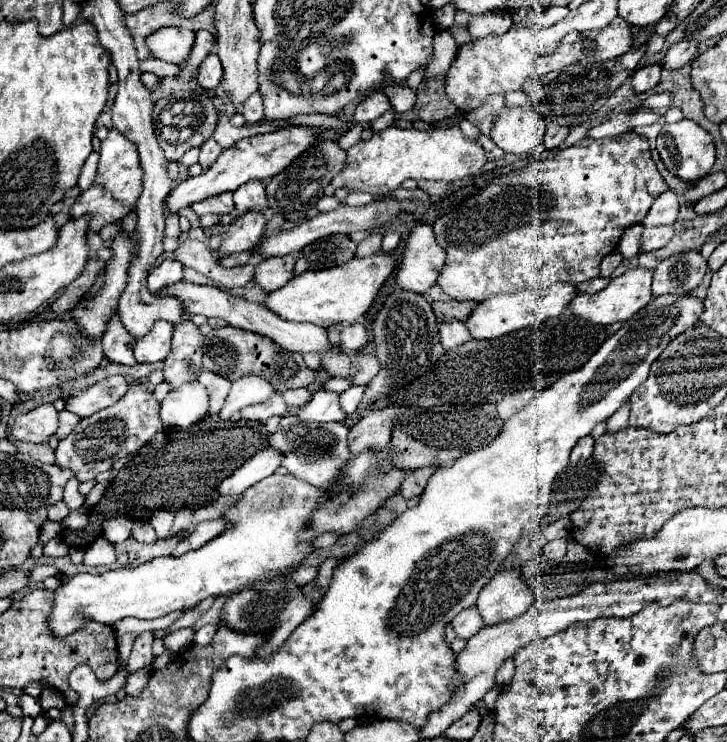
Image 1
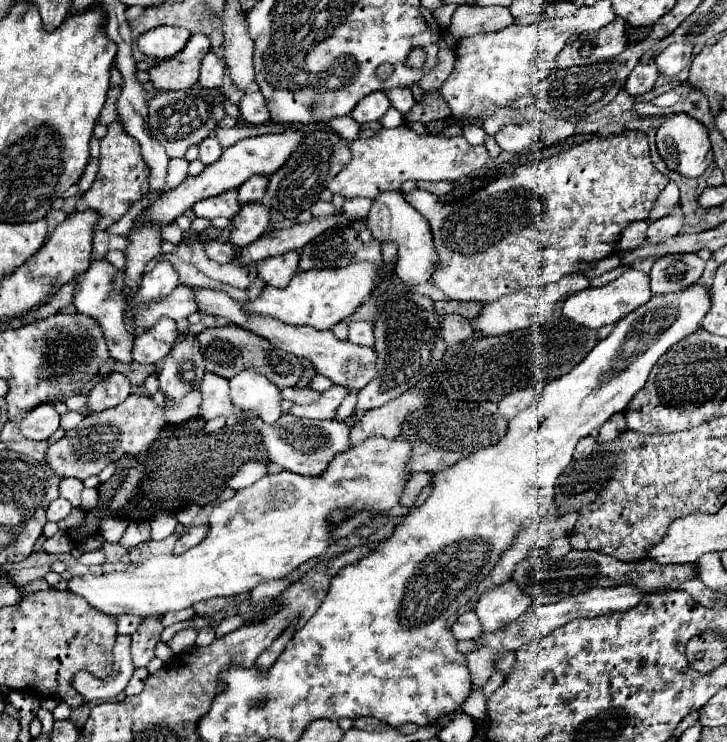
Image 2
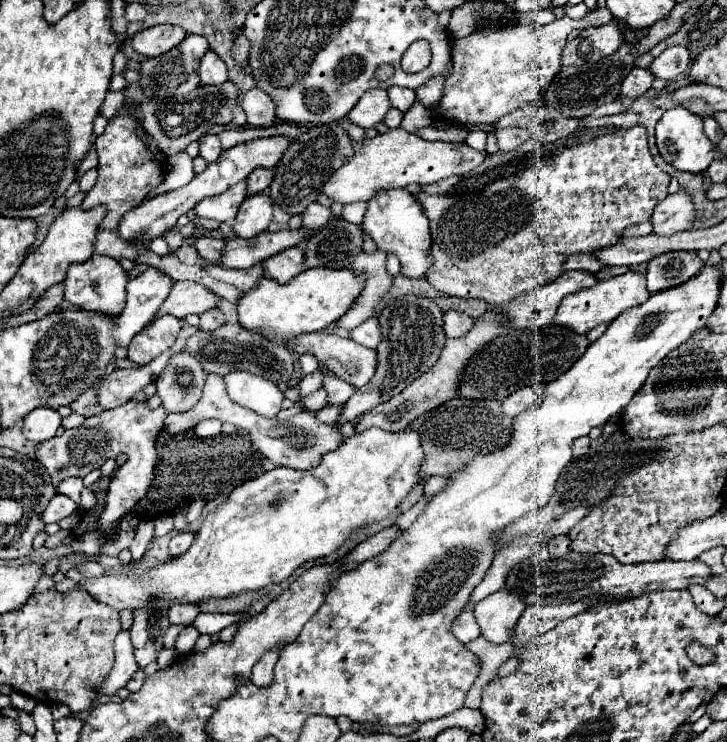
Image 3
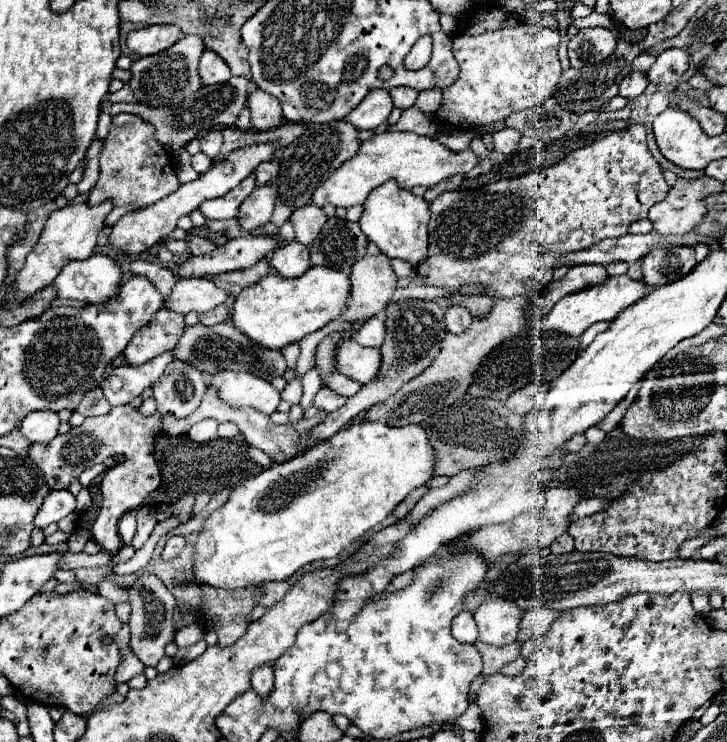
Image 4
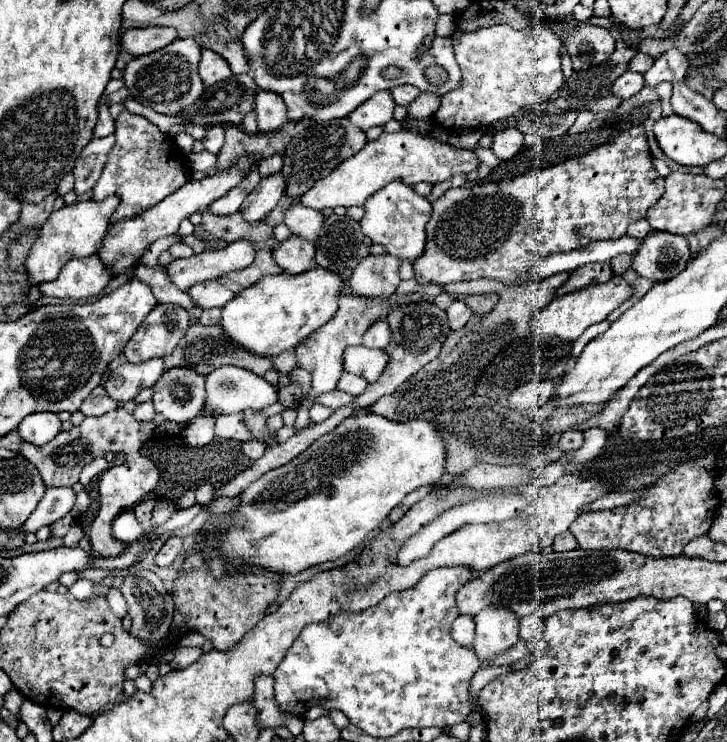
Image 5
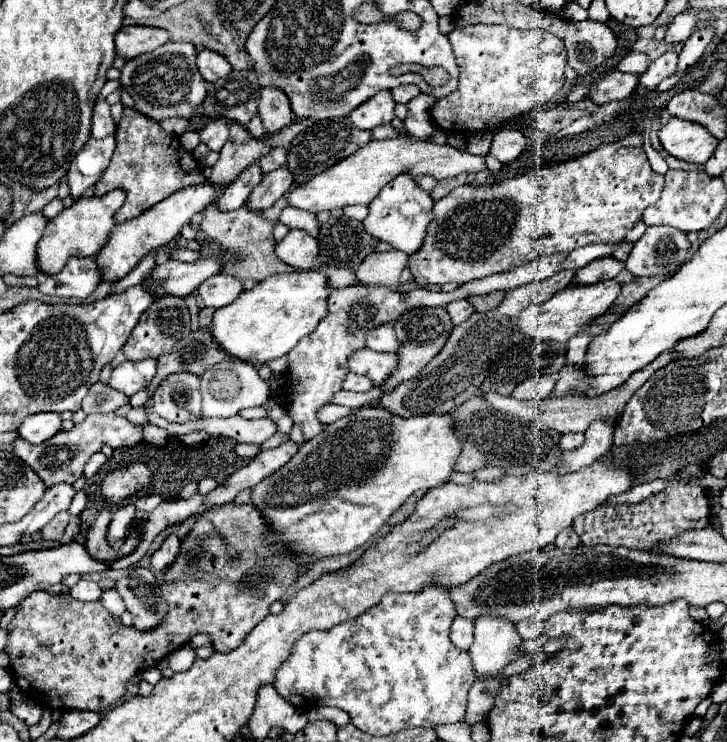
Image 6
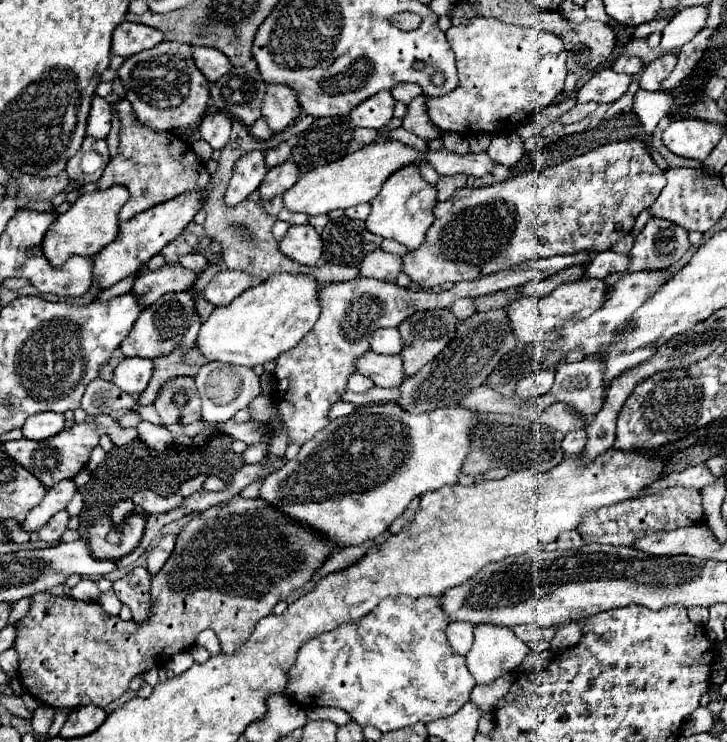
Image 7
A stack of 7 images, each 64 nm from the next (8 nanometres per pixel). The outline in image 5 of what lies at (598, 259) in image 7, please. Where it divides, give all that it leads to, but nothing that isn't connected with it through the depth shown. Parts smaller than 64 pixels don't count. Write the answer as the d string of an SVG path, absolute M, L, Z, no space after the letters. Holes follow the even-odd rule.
M586 264L586 266L576 268L574 272L570 272L570 278L566 280L564 288L560 288L560 292L556 292L556 296L586 288L590 284L602 284L602 282L608 282L610 278L612 278L612 270L608 264Z

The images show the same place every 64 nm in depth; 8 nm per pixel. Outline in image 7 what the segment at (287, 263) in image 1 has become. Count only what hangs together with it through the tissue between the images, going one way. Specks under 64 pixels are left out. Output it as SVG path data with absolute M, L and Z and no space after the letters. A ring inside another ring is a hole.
M290 226L278 244L280 252L302 266L322 262L322 240L312 226Z

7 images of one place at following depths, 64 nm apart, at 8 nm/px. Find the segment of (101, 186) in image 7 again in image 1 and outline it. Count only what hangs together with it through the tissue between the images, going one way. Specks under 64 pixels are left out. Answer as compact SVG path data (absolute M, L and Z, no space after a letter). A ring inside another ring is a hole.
M112 128L108 138L100 146L100 162L98 162L96 180L88 190L84 190L76 198L74 206L70 208L70 216L72 218L80 218L86 214L92 216L88 222L90 224L88 228L92 232L98 232L102 226L112 224L120 220L122 216L126 216L136 206L140 192L142 192L142 168L140 168L136 146L126 136L122 136L116 128Z

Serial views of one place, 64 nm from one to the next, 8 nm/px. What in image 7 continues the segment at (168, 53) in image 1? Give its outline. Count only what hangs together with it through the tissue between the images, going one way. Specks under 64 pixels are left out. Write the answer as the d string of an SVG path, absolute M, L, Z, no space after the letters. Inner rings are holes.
M122 22L114 30L114 40L112 40L112 54L118 56L134 56L142 50L150 50L156 44L164 42L164 36L160 30L144 26L144 24L134 24L134 22Z

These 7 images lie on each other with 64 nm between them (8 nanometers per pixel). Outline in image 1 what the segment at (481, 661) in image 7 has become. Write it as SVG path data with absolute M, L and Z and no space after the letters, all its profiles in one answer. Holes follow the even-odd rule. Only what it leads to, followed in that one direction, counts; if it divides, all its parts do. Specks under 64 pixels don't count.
M500 570L480 592L478 610L484 624L498 624L520 616L534 602L532 592L524 580L520 580L520 570Z

